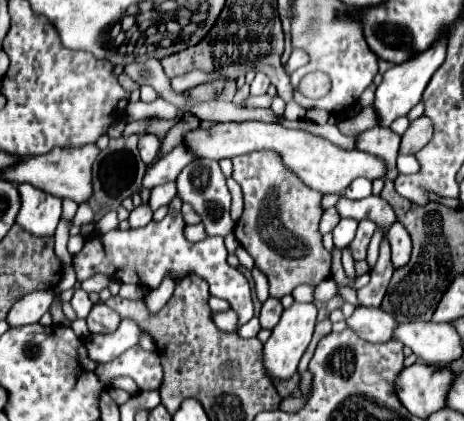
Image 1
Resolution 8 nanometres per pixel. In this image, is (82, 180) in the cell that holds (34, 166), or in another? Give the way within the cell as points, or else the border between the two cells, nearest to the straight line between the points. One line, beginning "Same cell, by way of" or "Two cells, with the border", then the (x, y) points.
Same cell, by way of (58, 177)

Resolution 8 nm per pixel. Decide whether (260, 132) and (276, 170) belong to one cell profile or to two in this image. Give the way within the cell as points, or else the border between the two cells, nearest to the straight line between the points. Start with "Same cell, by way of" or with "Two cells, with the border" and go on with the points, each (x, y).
Two cells, with the border (231, 160), (238, 155), (245, 155), (254, 151), (276, 151), (276, 153), (282, 156), (283, 162), (292, 171), (295, 171), (296, 175), (311, 189)

